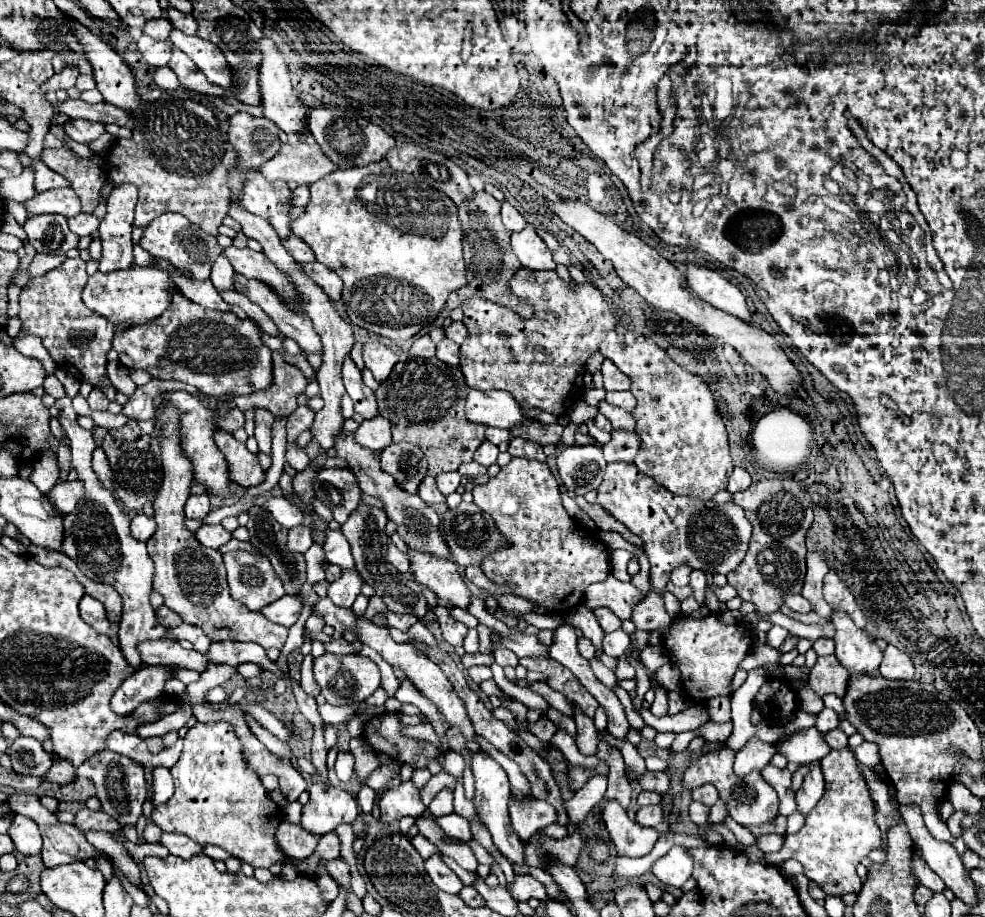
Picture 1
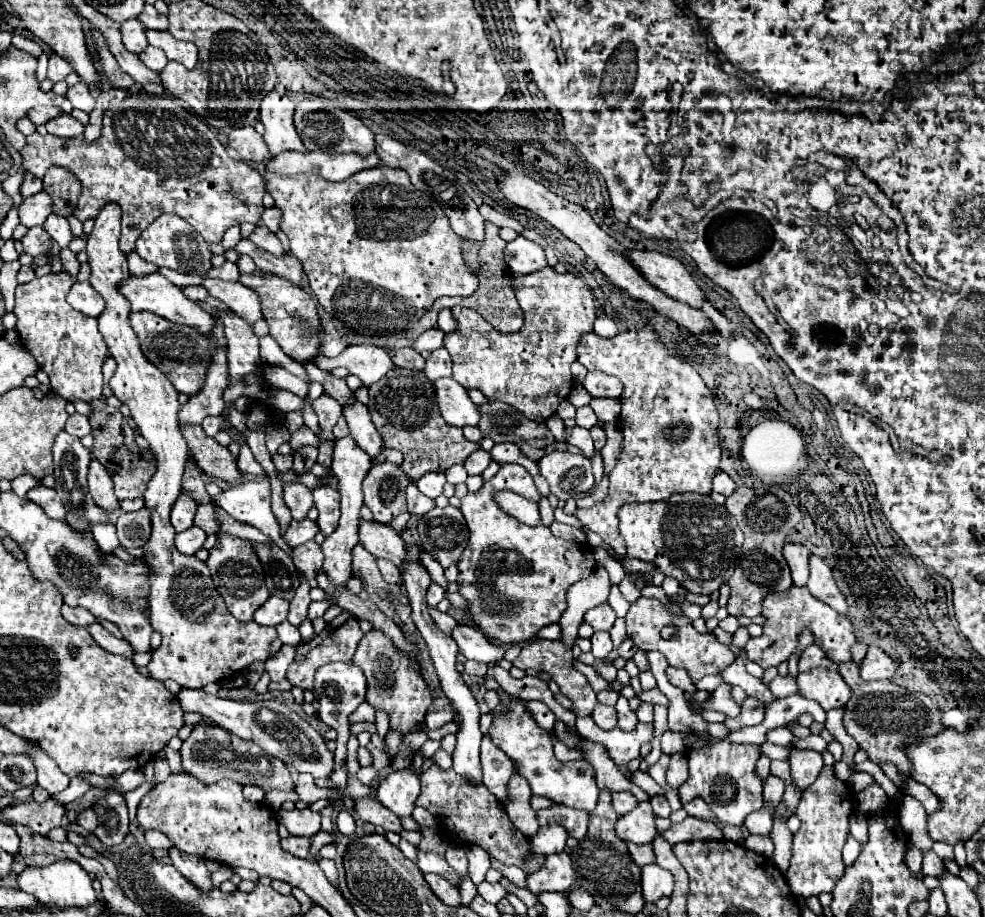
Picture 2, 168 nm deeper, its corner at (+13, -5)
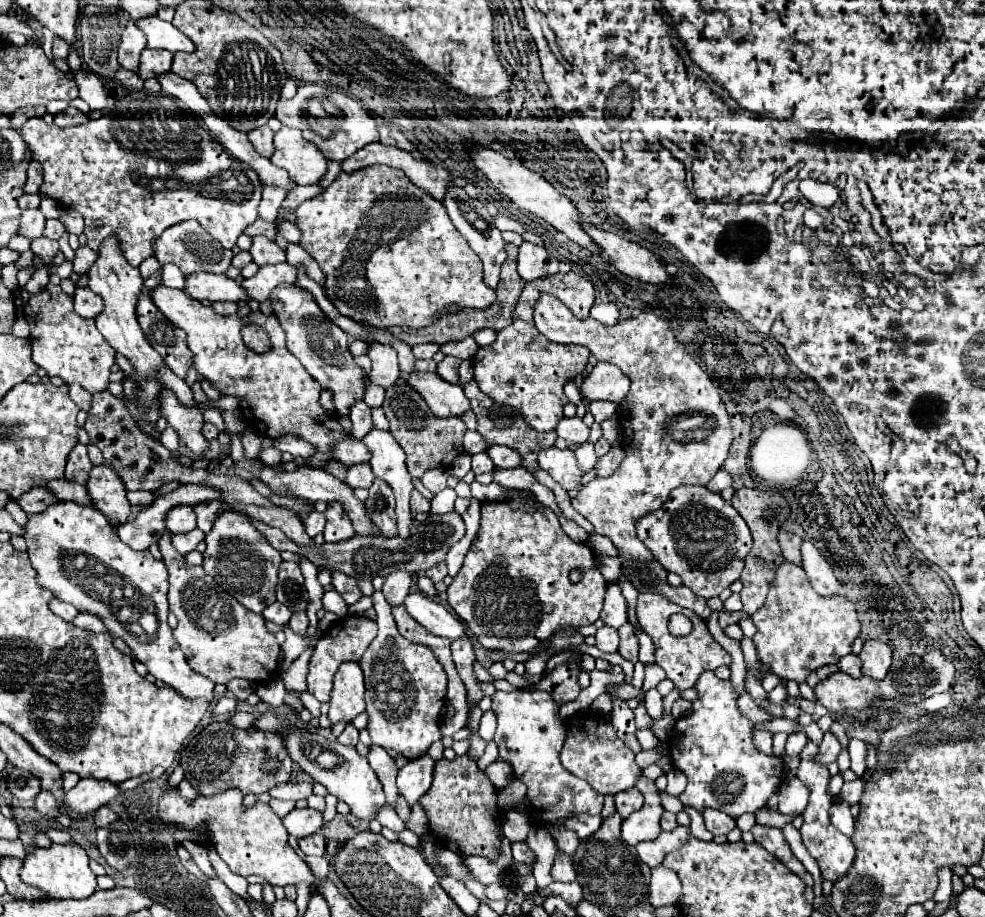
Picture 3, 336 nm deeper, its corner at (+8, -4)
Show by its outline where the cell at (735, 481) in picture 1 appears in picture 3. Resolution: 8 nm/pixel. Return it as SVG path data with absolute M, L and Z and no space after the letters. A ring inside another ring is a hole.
M720 469L720 471L712 477L712 481L708 483L708 489L714 491L714 493L720 493L722 489L726 489L726 487L730 487L730 485L732 485L732 477L730 477L730 473L724 471L724 469Z

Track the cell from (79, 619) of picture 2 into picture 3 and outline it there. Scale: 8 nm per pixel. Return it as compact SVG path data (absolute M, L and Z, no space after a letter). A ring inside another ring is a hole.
M52 599L52 601L50 601L50 609L52 609L58 617L62 617L64 621L72 621L72 619L78 615L78 609L76 609L74 605L64 603L64 601L58 601L58 599Z

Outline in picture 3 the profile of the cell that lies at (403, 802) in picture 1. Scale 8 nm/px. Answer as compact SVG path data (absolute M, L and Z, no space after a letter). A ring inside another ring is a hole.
M422 755L418 759L408 761L398 771L398 793L406 799L410 807L418 803L418 799L430 789L432 769L434 769L434 759L430 759L428 755Z

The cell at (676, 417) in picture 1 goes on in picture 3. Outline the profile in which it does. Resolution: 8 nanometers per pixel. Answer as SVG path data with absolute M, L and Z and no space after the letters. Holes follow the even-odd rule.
M542 295L534 307L534 321L546 339L582 345L598 361L618 365L632 381L626 403L622 403L624 417L620 417L626 457L614 475L586 483L572 499L572 507L594 525L598 535L614 543L628 569L654 563L654 555L636 537L634 521L660 509L672 489L680 485L706 485L722 467L732 443L732 431L720 393L706 371L674 337L668 323L650 311L606 331L594 319L578 321L556 297Z

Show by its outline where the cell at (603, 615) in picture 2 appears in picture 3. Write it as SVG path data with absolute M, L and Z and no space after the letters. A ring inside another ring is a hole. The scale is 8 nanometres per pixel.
M610 583L606 589L606 599L604 599L604 609L600 613L600 619L604 625L620 629L628 617L626 617L626 599L620 593L620 587L616 583Z

